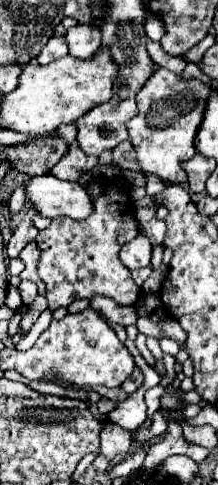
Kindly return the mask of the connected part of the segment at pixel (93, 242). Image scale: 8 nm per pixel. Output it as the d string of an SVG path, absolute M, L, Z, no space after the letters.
M119 173L117 177L103 177L101 179L101 187L105 189L101 195L93 197L93 213L91 217L83 219L83 221L75 221L75 219L69 219L69 217L57 217L51 221L51 225L43 231L39 231L37 235L37 247L41 249L41 257L39 257L39 269L37 269L37 275L41 277L41 281L45 283L47 291L45 291L45 297L49 301L49 309L55 311L59 307L67 307L71 301L75 299L91 299L95 295L103 295L103 297L111 297L115 299L117 303L121 305L131 305L131 303L137 303L139 297L141 297L141 291L139 287L135 285L135 281L131 279L131 271L119 261L119 251L121 247L129 241L129 239L135 239L139 235L139 223L135 219L135 209L131 205L131 197L129 197L129 191L123 191L127 189L127 183L123 181L123 175Z

